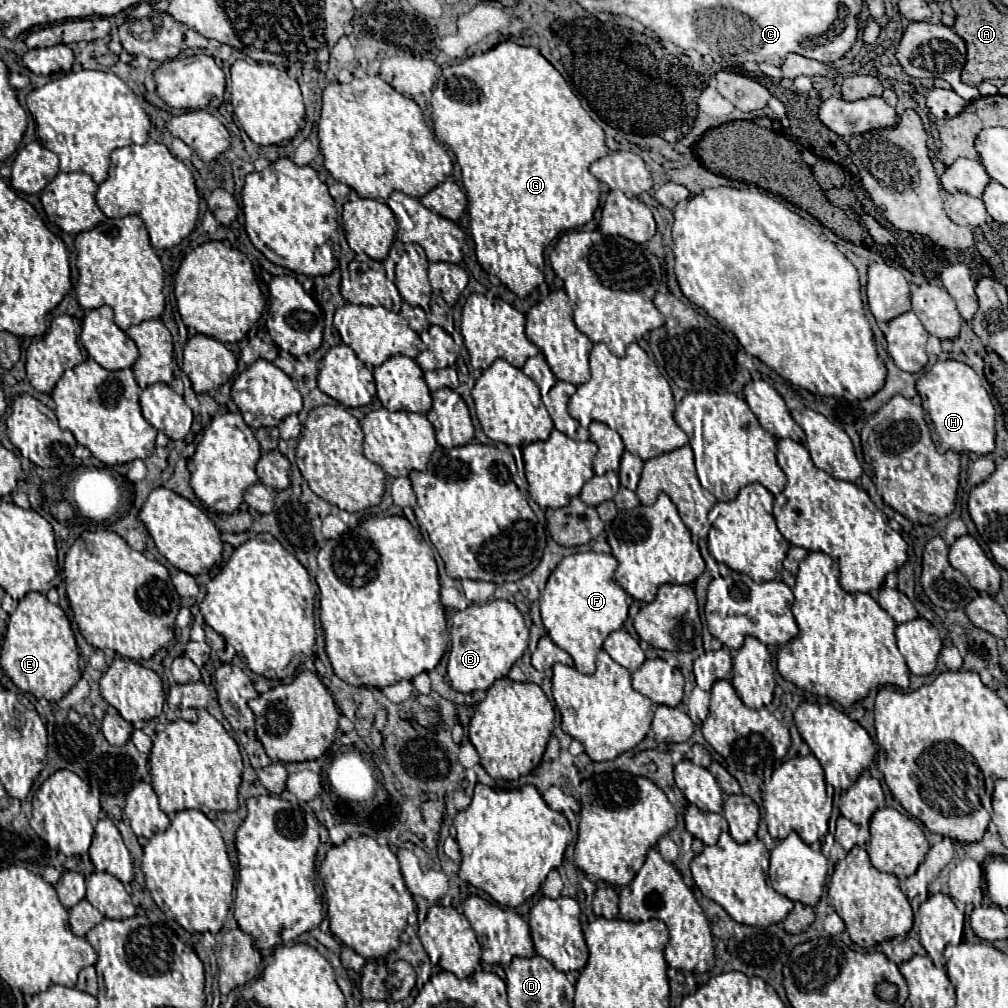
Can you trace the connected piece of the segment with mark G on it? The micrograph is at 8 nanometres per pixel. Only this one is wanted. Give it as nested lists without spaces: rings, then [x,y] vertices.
[[[510,40],[496,44],[494,48],[490,48],[484,54],[474,54],[456,66],[444,68],[436,88],[432,92],[430,106],[432,106],[434,134],[436,134],[438,142],[448,146],[454,152],[460,168],[462,168],[463,189],[468,201],[467,211],[470,214],[470,232],[472,232],[472,238],[476,244],[476,258],[486,272],[498,276],[516,296],[526,298],[536,286],[540,286],[544,282],[542,268],[545,267],[544,251],[546,246],[556,236],[560,236],[562,232],[582,228],[584,224],[588,224],[592,220],[598,204],[600,204],[600,188],[598,188],[600,182],[590,174],[588,168],[592,162],[596,162],[598,158],[602,158],[610,152],[606,142],[604,142],[604,130],[588,116],[588,112],[580,106],[580,100],[574,96],[574,92],[570,90],[570,86],[566,84],[562,74],[540,54],[538,48],[520,46],[520,44],[510,42]]]

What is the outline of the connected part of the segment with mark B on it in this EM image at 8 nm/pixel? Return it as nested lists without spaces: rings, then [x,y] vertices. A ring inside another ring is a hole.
[[[508,600],[472,604],[462,611],[445,607],[445,612],[451,637],[447,676],[456,692],[470,694],[474,690],[488,690],[494,680],[508,676],[512,664],[522,658],[528,648],[528,628],[524,618]]]

